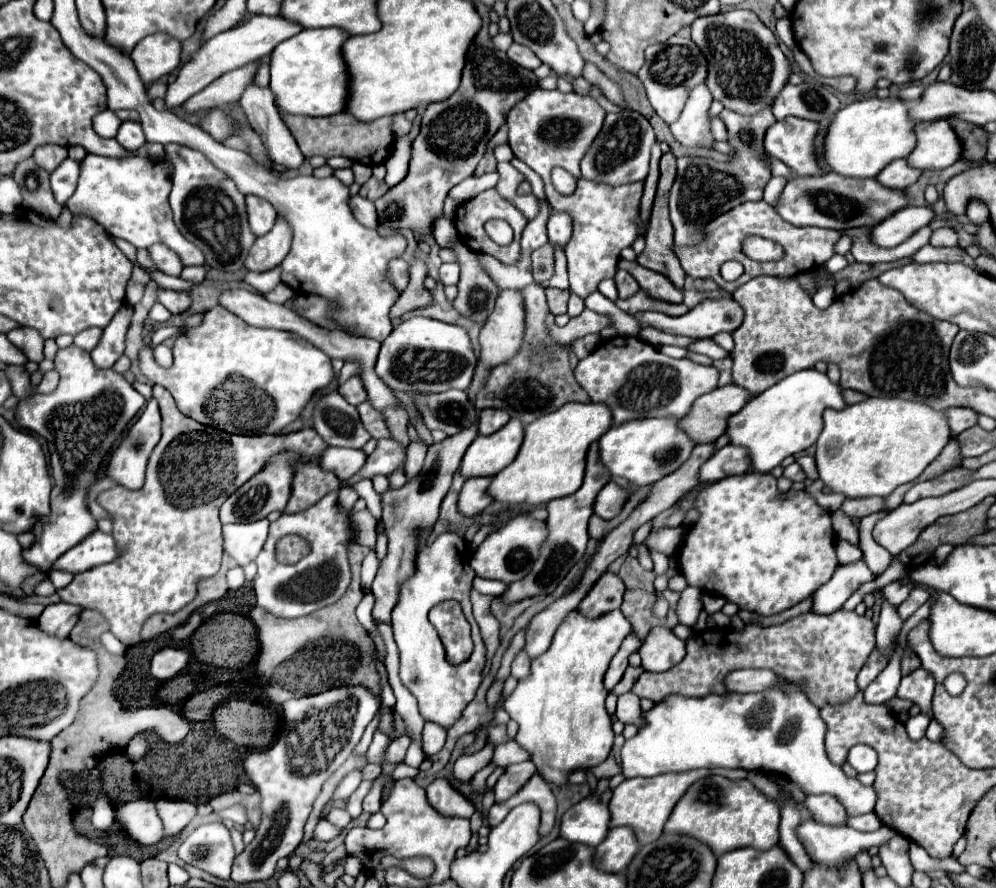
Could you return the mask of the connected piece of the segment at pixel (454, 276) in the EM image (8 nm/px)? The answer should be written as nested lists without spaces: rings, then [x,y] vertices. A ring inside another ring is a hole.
[[[442,264],[440,266],[440,282],[444,286],[458,284],[458,278],[460,278],[460,266],[458,264]]]

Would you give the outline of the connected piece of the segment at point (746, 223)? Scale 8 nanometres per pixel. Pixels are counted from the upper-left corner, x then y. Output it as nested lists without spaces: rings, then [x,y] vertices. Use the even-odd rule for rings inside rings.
[[[764,200],[762,202],[744,202],[744,204],[728,210],[726,214],[716,216],[712,222],[708,222],[702,228],[702,232],[704,232],[702,242],[698,242],[694,246],[684,246],[684,248],[674,246],[672,250],[678,256],[682,268],[684,268],[684,272],[688,276],[692,276],[692,278],[712,278],[720,288],[724,288],[730,294],[738,286],[742,286],[748,280],[752,280],[756,276],[762,276],[762,274],[768,274],[768,276],[796,276],[796,274],[820,268],[826,260],[830,260],[834,256],[834,244],[838,242],[838,238],[842,234],[842,232],[832,232],[832,230],[824,230],[824,228],[812,228],[812,226],[806,226],[806,228],[792,226],[786,220],[782,220],[780,214],[774,212],[774,208],[770,204],[766,204]],[[750,234],[766,236],[766,238],[782,244],[784,250],[786,250],[786,256],[782,260],[778,260],[778,262],[756,262],[756,260],[750,260],[742,252],[742,242]],[[726,260],[738,260],[744,266],[744,274],[734,282],[726,282],[720,276],[720,266]]]

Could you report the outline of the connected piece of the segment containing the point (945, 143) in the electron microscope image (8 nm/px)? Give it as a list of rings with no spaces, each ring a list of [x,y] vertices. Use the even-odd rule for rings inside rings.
[[[946,120],[920,122],[916,126],[918,146],[906,158],[910,166],[920,170],[942,170],[962,158],[960,138]]]

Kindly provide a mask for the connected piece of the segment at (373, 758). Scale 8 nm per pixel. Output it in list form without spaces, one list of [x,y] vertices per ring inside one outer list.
[[[376,729],[372,738],[372,742],[366,753],[368,762],[370,764],[377,764],[381,766],[388,746],[388,737]]]

